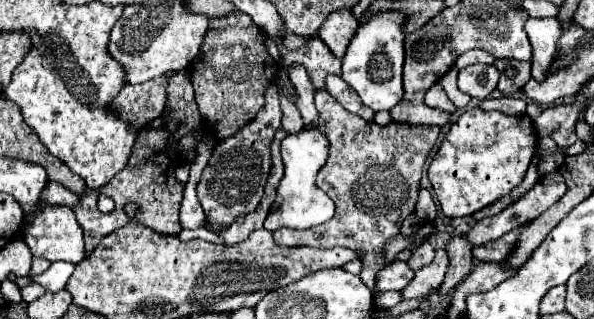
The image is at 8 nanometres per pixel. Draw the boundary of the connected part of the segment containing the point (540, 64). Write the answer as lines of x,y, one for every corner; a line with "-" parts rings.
529,17
525,21
525,33
529,35
533,47
533,79
547,79
547,67
551,67
551,59
555,59
555,43
559,43
559,35
563,33
557,17
535,19

